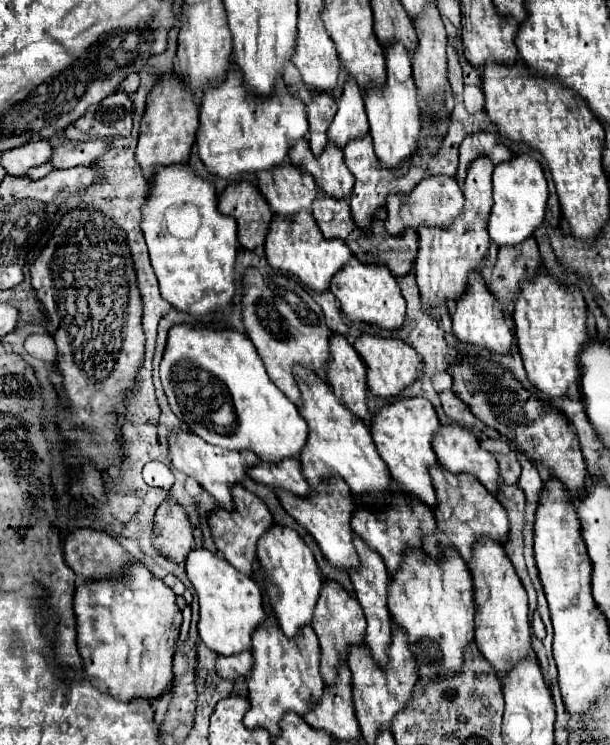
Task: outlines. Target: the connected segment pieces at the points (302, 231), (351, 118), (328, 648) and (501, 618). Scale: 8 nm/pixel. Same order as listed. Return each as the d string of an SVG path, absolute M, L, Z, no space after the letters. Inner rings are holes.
M301 209L291 217L279 217L275 215L269 225L267 241L265 241L265 253L267 261L273 269L287 271L295 275L301 283L305 283L309 289L323 293L329 287L331 277L349 261L351 251L341 239L325 239L321 229L317 227L311 209Z
M347 75L343 95L339 97L339 109L329 125L329 139L335 141L339 147L343 147L349 139L363 137L369 133L369 123L367 123L367 113L363 105L363 93L357 87L355 79Z
M323 581L321 593L319 593L319 601L315 605L315 615L311 621L317 639L319 639L319 647L321 647L321 675L325 679L325 683L333 683L337 677L337 667L339 667L339 659L345 659L349 653L349 645L357 645L363 643L365 639L365 617L361 611L361 605L355 597L351 597L343 585L339 585L337 581Z
M479 537L473 543L473 555L469 561L475 593L475 643L487 661L503 677L507 669L515 667L531 653L531 629L527 617L527 593L521 579L515 573L503 545L495 539Z

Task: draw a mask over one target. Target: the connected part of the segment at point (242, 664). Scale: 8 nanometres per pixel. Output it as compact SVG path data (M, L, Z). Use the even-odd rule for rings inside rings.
M241 651L235 655L219 655L215 663L215 671L229 681L235 681L237 677L245 677L251 671L253 655L251 651Z

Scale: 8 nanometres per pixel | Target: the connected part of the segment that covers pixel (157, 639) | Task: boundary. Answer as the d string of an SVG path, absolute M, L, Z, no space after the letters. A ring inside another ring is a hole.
M133 563L125 575L109 581L93 581L75 593L77 617L77 649L83 659L87 679L101 691L117 701L129 703L131 699L159 699L173 683L175 641L181 627L181 611L175 603L175 593L157 579L145 565Z

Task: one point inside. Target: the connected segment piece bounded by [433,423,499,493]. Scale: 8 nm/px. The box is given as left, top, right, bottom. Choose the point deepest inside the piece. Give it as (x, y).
(457, 448)

